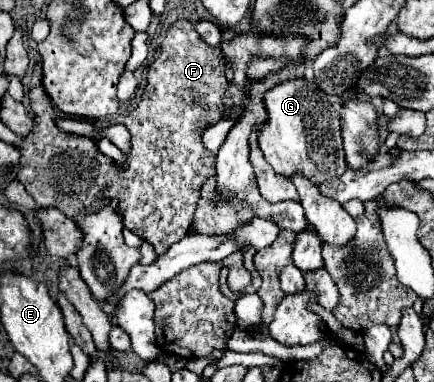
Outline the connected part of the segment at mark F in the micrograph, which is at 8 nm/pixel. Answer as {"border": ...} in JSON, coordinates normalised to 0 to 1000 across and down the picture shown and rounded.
{"border":[[[433,52],[392,68],[369,147],[341,178],[341,225],[313,283],[290,304],[304,382],[286,445],[240,408],[212,361],[138,340],[129,304],[115,298],[106,241],[97,225],[74,230],[65,257],[83,293],[83,325],[78,346],[51,372],[41,471],[88,539],[134,545],[157,571],[198,560],[198,524],[272,518],[286,592],[346,634],[364,665],[378,665],[433,613],[465,476],[493,461],[498,403],[470,387],[465,356],[516,298],[512,257],[525,204],[512,152],[512,131],[465,110]]]}

